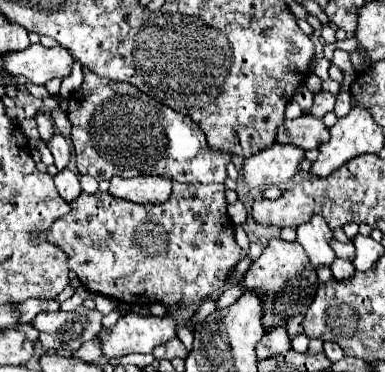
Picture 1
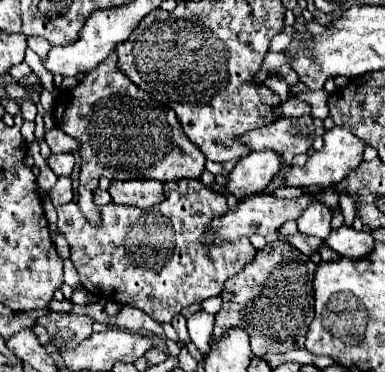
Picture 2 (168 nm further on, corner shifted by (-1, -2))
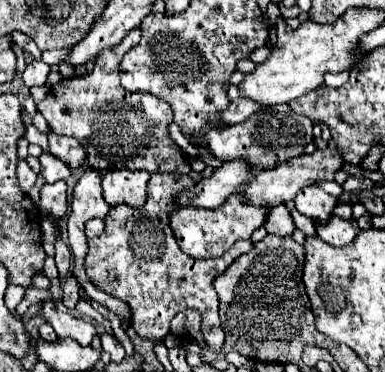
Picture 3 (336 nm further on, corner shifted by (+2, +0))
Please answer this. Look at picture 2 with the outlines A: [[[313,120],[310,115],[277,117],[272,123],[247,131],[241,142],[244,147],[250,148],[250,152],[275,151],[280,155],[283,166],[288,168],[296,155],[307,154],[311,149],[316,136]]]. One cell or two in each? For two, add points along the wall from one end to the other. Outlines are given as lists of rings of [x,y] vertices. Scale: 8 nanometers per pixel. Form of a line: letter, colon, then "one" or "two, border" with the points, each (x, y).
A: one

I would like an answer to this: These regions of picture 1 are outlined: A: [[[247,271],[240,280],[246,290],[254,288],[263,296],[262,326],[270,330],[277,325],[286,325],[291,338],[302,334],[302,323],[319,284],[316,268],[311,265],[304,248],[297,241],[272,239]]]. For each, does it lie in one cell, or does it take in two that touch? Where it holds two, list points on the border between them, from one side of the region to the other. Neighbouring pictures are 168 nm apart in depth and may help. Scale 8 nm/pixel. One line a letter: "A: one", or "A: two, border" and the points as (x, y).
A: one

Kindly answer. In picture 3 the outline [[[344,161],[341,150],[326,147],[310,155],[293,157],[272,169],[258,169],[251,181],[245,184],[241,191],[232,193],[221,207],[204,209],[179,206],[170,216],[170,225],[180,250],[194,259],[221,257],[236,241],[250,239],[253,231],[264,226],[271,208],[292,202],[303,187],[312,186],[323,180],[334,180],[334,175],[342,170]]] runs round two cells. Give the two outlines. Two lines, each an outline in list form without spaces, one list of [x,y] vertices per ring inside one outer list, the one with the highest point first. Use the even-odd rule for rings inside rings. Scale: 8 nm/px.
[[[326,147],[326,149],[316,150],[310,155],[298,155],[298,157],[284,161],[284,163],[280,163],[272,169],[258,169],[251,181],[242,187],[241,194],[252,205],[266,205],[275,208],[280,204],[292,202],[303,187],[312,186],[323,180],[334,180],[334,175],[342,170],[344,161],[344,156],[338,148],[330,149],[330,147]]]
[[[239,191],[232,193],[225,205],[216,209],[179,206],[170,216],[170,225],[183,253],[194,259],[219,258],[230,250],[236,241],[250,239],[253,231],[264,226],[270,210],[271,206],[250,204]]]

